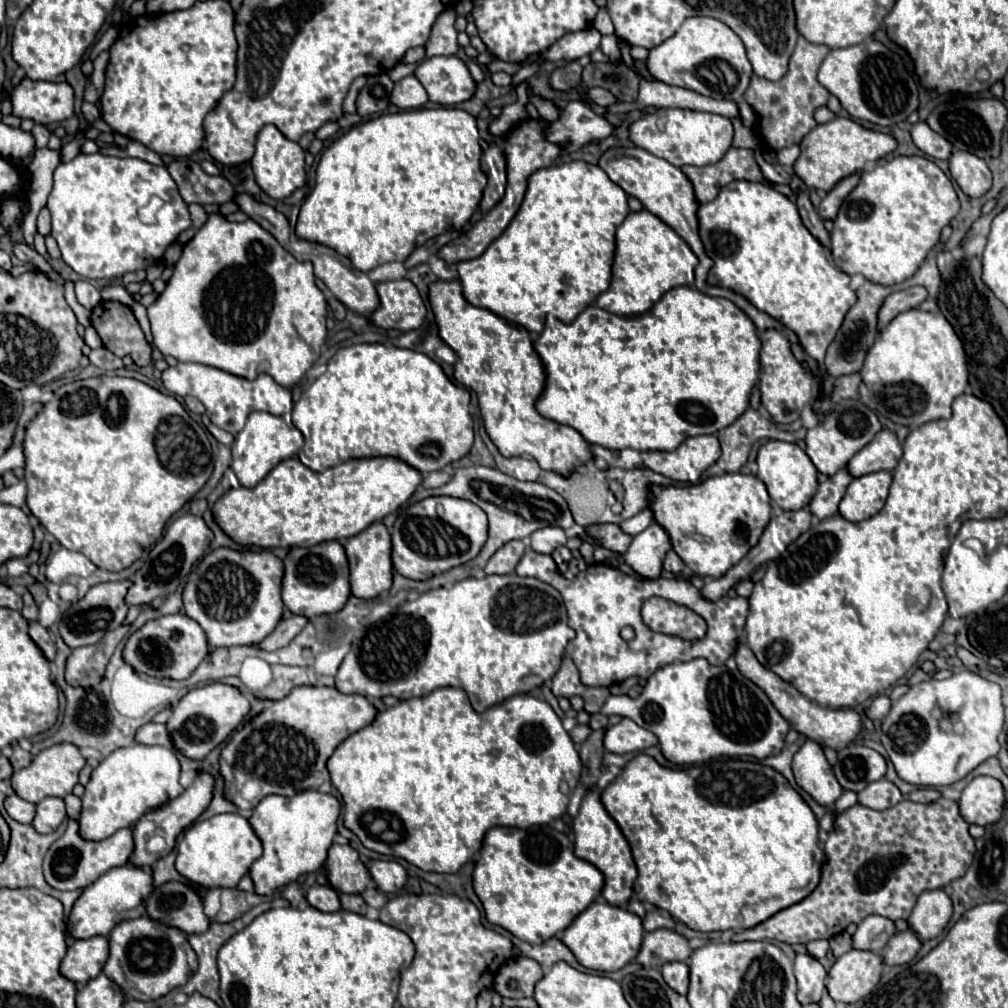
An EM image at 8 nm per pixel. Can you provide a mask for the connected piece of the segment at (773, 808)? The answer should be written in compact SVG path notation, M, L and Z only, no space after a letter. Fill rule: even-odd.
M640 753L604 789L602 803L604 803L606 811L610 813L610 817L614 817L614 821L620 825L622 833L626 835L626 839L630 843L634 863L638 867L638 877L634 881L636 897L640 901L648 901L656 907L666 909L672 917L676 917L678 921L682 921L684 925L688 925L694 931L752 929L758 923L776 915L778 911L782 911L782 909L802 901L804 897L808 897L816 889L816 885L820 883L820 873L822 873L822 867L826 863L826 855L818 847L818 819L812 813L812 809L808 807L808 803L802 799L802 795L788 783L788 779L768 765L762 765L762 763L756 763L756 761L746 761L746 759L714 759L714 761L690 767L690 773L686 775L686 769L662 767L650 755ZM648 797L660 797L660 815L656 815L656 811L652 809L652 803L650 803Z

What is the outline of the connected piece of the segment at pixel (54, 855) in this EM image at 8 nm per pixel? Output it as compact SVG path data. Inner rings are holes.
M70 819L68 829L60 839L56 839L46 857L44 857L44 879L48 885L60 891L72 891L72 889L84 889L92 885L100 875L104 875L108 869L122 867L130 861L130 855L134 851L134 839L132 839L132 827L120 829L114 835L100 839L100 841L90 841L80 837L80 825L78 821Z

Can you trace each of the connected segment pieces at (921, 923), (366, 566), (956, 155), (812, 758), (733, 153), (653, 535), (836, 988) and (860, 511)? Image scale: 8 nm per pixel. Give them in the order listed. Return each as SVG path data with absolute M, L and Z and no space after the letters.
M944 889L924 891L912 909L908 923L920 939L938 937L952 917L952 899Z
M382 521L372 523L368 529L364 529L354 537L348 537L344 549L350 561L352 595L360 599L376 599L392 587L392 557L390 557L392 543L390 543L390 533Z
M952 151L950 173L960 189L970 197L980 197L992 187L992 173L984 159L966 151Z
M804 741L804 745L794 753L792 771L796 783L808 791L820 805L832 805L840 795L842 787L834 777L824 751L814 745L814 741Z
M730 147L728 153L714 165L706 167L684 165L682 173L690 179L698 203L712 201L718 195L719 189L734 179L746 179L758 183L766 181L760 171L760 165L754 159L754 151L736 147Z
M652 523L632 539L626 553L617 554L600 546L594 550L594 560L606 562L615 557L628 563L638 575L646 579L656 579L660 577L662 557L666 555L668 549L672 549L672 543L670 543L666 529L658 523Z
M850 949L830 969L826 987L834 1001L856 1003L878 985L884 959L874 951Z
M888 471L866 473L852 479L840 501L840 515L848 521L864 521L866 517L872 517L882 509L890 483L892 475Z

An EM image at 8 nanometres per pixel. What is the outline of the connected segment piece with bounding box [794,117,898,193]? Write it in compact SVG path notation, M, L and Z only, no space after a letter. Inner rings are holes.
M836 117L828 123L812 129L802 139L800 147L802 147L802 153L794 165L794 173L810 189L826 193L844 177L860 173L866 167L866 163L874 163L874 161L882 159L884 155L892 153L898 147L898 143L892 135L886 135L886 133L880 133L874 129L866 129L850 117Z

